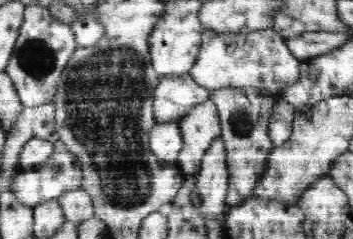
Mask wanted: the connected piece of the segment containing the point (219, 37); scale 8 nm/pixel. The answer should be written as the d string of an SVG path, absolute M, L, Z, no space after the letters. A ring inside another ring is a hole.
M271 27L269 32L251 34L220 34L204 30L201 49L189 75L197 84L211 91L220 88L257 88L279 98L281 92L299 80L301 61L290 53L283 39Z

